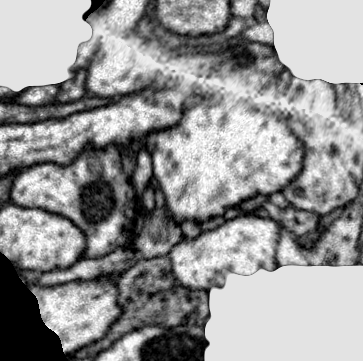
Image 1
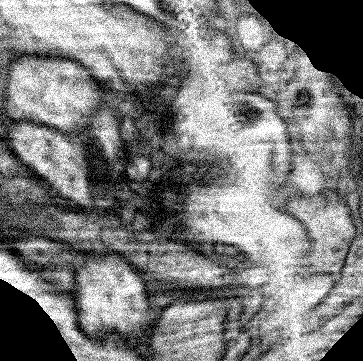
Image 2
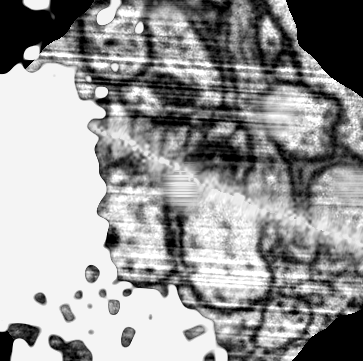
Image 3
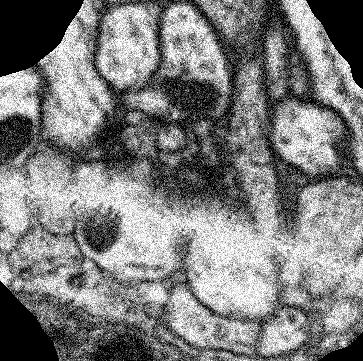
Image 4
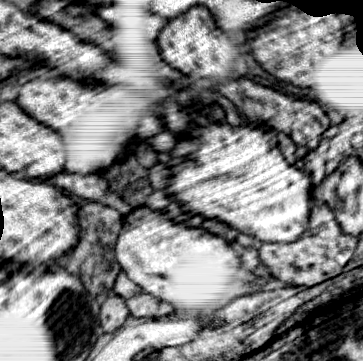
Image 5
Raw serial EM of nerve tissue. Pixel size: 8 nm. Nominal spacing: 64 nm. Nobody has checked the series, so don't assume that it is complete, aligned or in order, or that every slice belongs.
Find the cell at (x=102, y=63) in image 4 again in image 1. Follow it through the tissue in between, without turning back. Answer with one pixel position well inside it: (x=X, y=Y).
(x=39, y=239)

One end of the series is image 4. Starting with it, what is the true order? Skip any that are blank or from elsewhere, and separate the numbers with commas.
4, 2, 3, 5, 1

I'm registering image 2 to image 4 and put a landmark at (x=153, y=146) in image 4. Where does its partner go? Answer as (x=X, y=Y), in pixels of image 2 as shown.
(x=148, y=154)

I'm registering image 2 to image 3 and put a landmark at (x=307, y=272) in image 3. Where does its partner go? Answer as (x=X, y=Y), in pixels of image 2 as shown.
(x=254, y=289)

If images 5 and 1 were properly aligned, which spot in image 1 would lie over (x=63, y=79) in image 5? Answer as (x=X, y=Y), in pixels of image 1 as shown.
(x=40, y=161)

